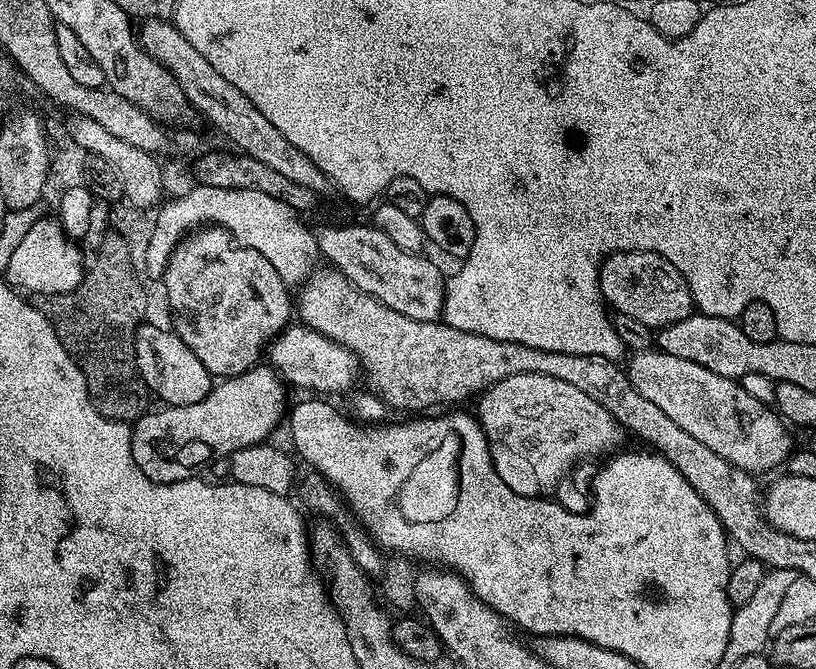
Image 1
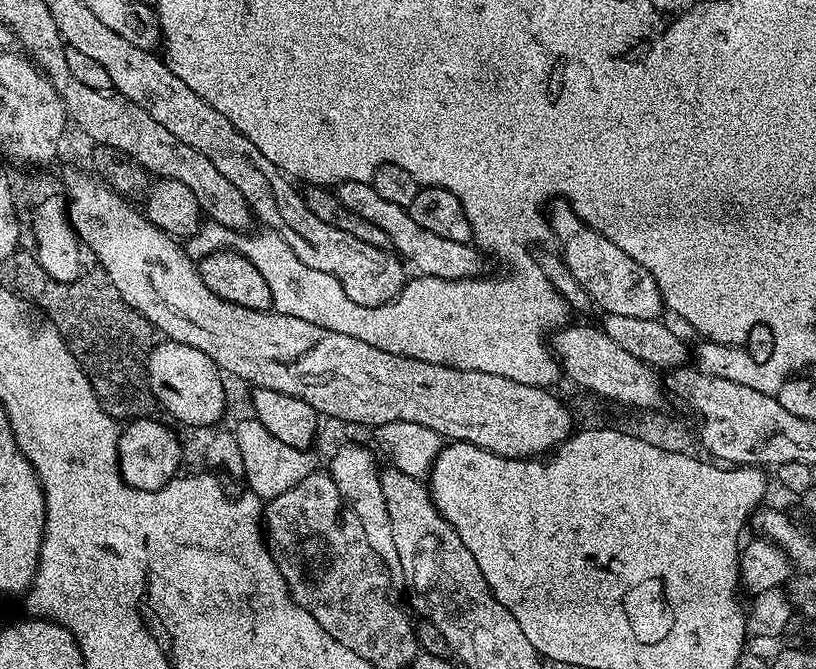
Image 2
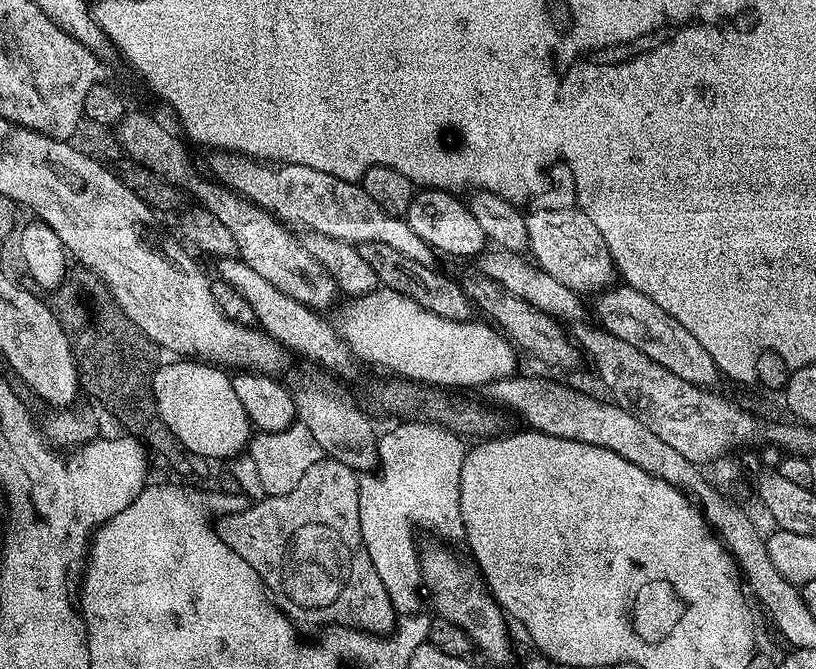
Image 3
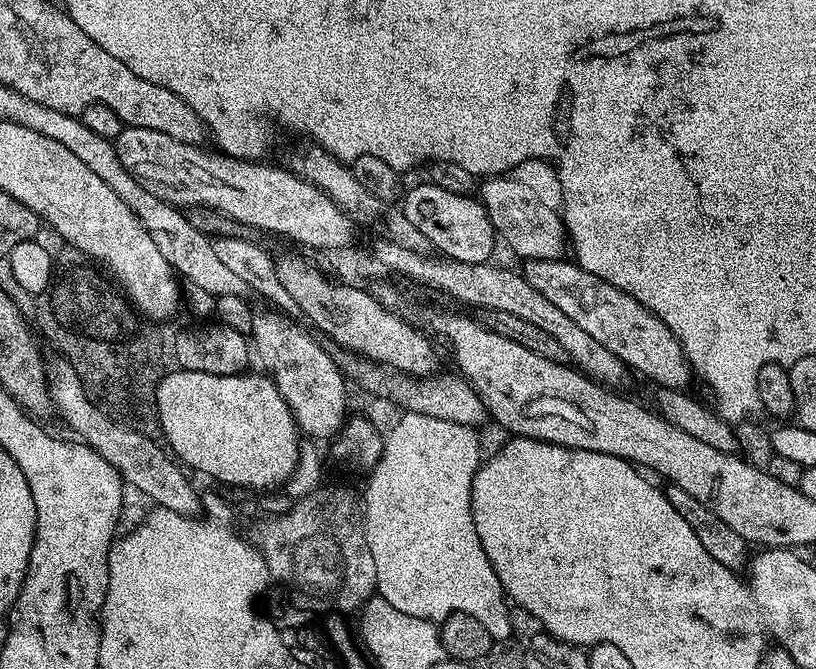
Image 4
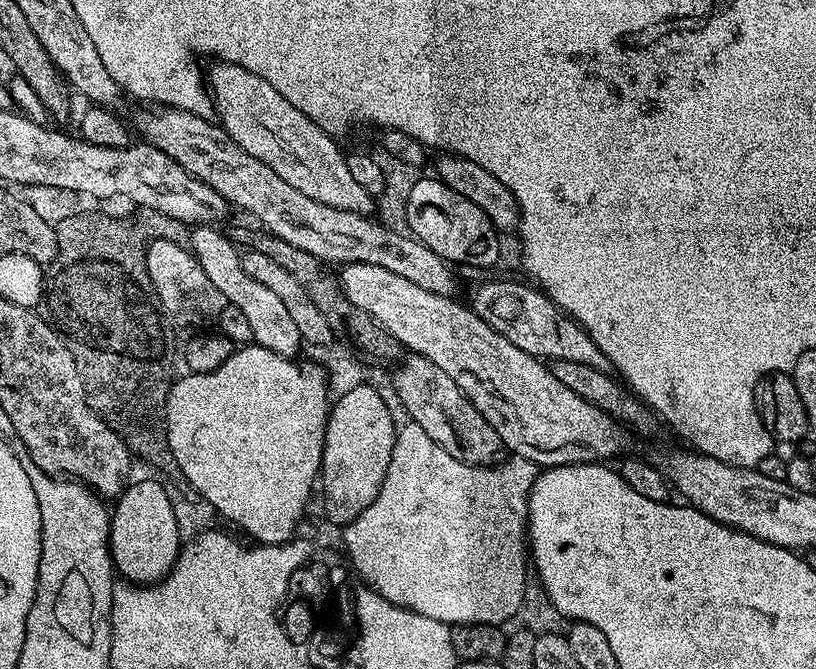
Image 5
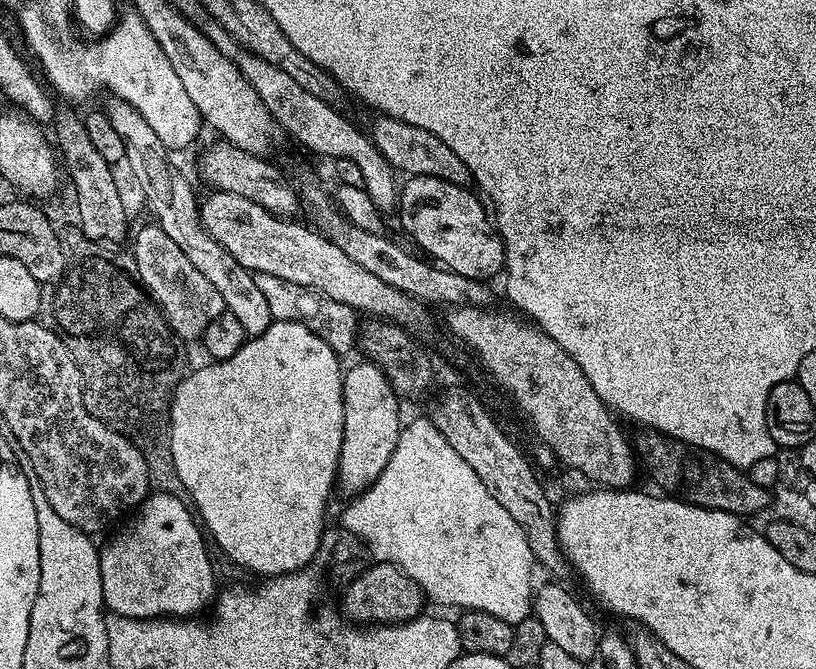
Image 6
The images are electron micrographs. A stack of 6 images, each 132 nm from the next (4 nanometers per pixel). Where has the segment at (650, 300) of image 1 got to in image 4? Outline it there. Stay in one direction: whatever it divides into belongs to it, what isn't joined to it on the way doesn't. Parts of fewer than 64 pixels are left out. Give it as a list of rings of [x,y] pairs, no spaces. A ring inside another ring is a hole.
[[[528,162],[522,164],[512,176],[496,180],[494,177],[487,177],[483,181],[484,196],[482,195],[482,203],[488,212],[490,222],[494,226],[497,237],[522,260],[536,259],[561,259],[566,252],[568,241],[562,237],[560,224],[556,220],[556,216],[552,214],[550,208],[546,208],[544,204],[540,204],[540,200],[536,200],[536,194],[530,194],[530,188],[534,188],[532,176],[554,176],[550,174],[550,170],[540,164],[540,162]]]

